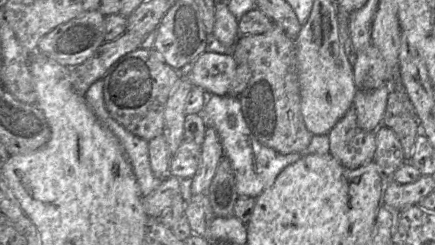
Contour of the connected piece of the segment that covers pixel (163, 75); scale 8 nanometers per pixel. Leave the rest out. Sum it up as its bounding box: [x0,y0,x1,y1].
[103,48,182,141]

